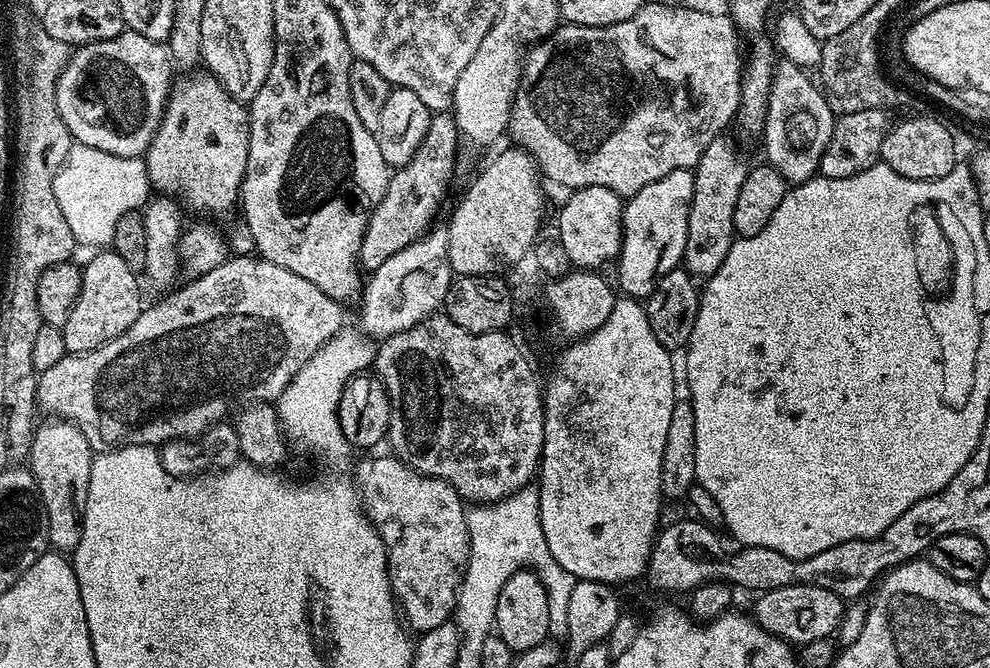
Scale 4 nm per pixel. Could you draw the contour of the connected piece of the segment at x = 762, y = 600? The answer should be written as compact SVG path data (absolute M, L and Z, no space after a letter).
M813 584L775 588L761 593L755 600L757 602L752 614L756 623L794 646L803 646L817 638L832 636L840 627L846 607L845 601L832 590Z

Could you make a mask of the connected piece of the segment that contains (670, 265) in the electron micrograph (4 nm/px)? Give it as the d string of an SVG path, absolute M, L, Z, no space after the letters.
M687 168L670 170L666 178L642 186L627 197L624 205L624 233L618 257L619 291L628 298L647 298L656 283L683 261L686 250L686 226L694 194L694 178Z

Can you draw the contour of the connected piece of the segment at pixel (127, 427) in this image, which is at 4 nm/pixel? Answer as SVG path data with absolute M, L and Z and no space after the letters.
M233 255L226 259L214 270L202 274L197 280L184 282L177 292L172 292L161 304L156 304L153 308L145 307L130 326L118 338L106 342L89 352L77 352L75 354L65 354L54 366L39 373L36 382L36 402L41 413L58 420L68 420L86 434L86 442L97 453L107 452L114 448L124 448L127 444L147 444L149 446L159 446L167 444L169 440L186 440L202 435L204 431L211 428L213 424L221 423L224 416L233 411L234 405L241 399L240 391L252 392L255 399L265 402L275 402L286 390L286 386L310 362L310 358L320 349L323 344L334 334L338 334L345 327L344 324L345 305L341 301L330 298L330 294L322 294L314 282L306 282L306 278L298 278L298 274L293 274L291 270L286 270L274 262L251 256Z

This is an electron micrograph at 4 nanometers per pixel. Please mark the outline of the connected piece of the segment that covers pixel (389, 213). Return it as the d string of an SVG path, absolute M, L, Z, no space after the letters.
M448 114L433 115L426 130L426 138L422 138L422 146L418 146L410 162L389 175L386 194L368 219L368 229L362 238L358 261L365 273L378 270L378 266L382 266L386 258L398 254L398 250L406 250L410 242L419 240L433 227L432 219L439 214L448 194L448 183L456 168L456 151L460 144L462 145L462 137L456 129L455 119Z

